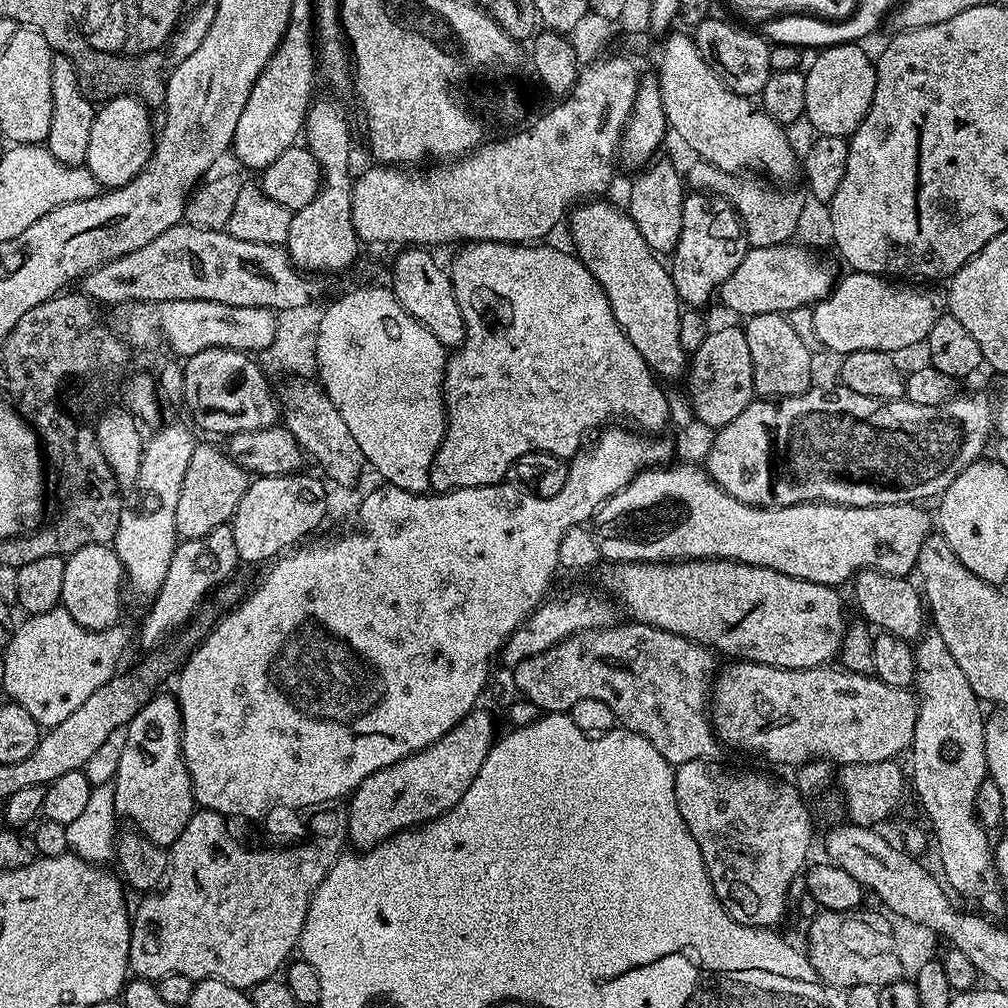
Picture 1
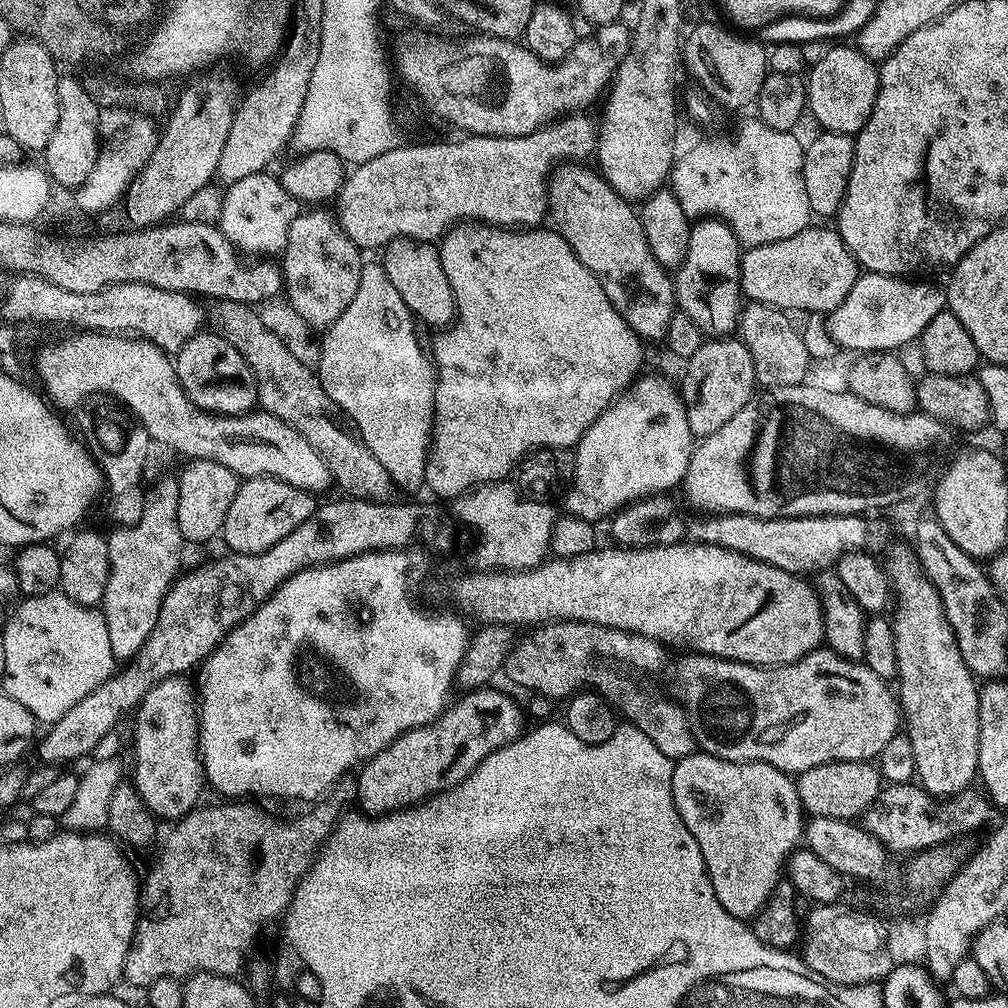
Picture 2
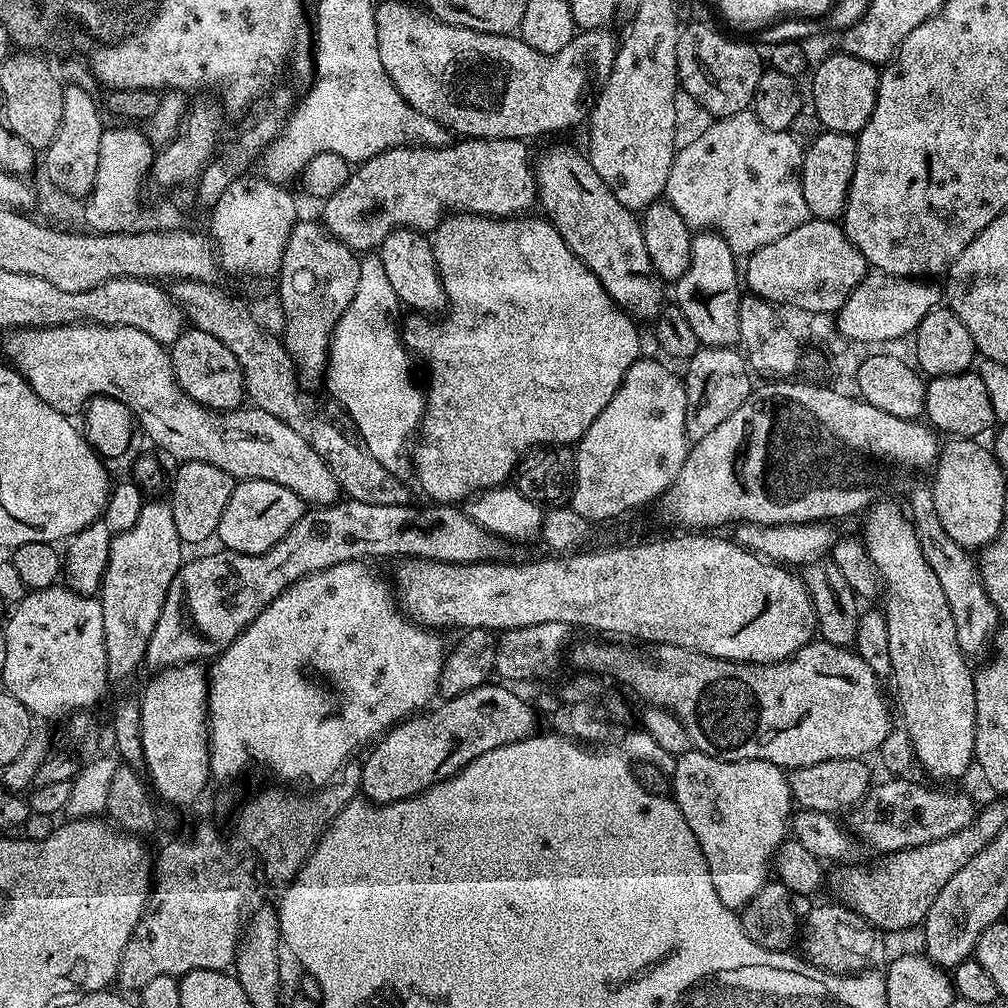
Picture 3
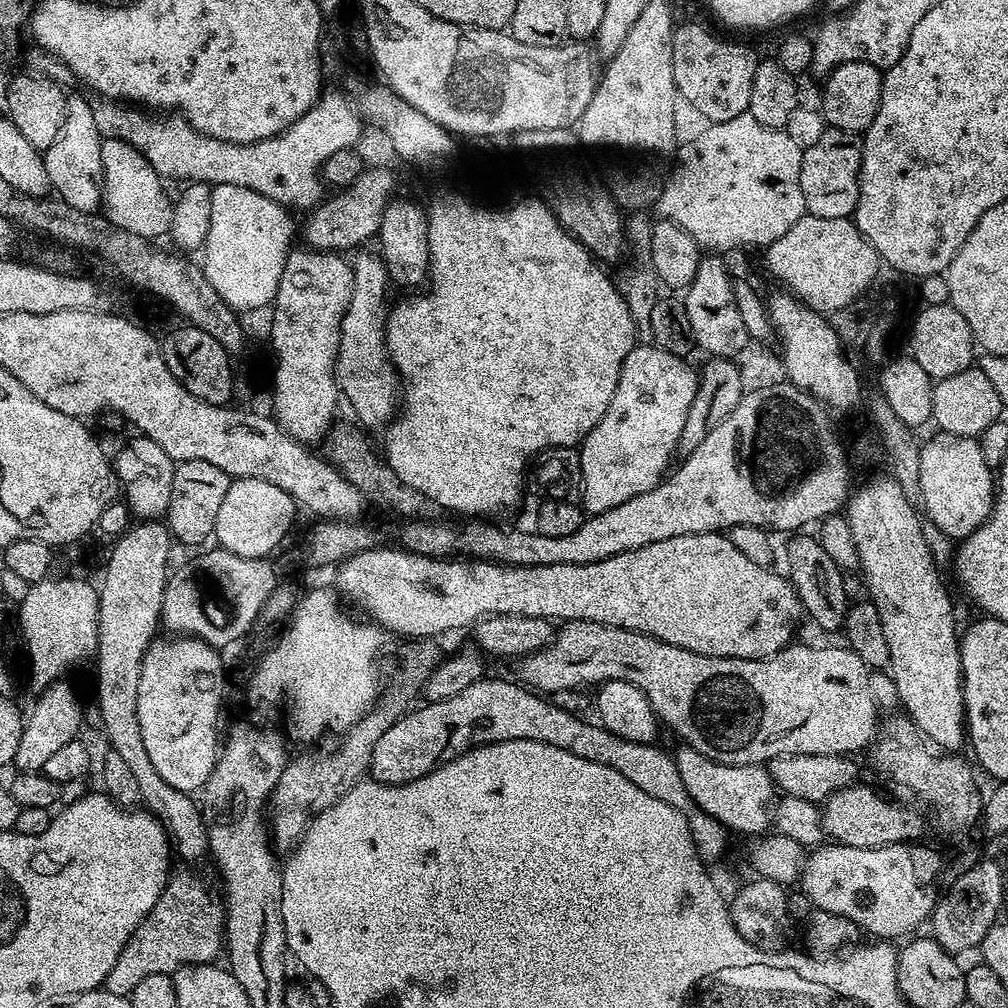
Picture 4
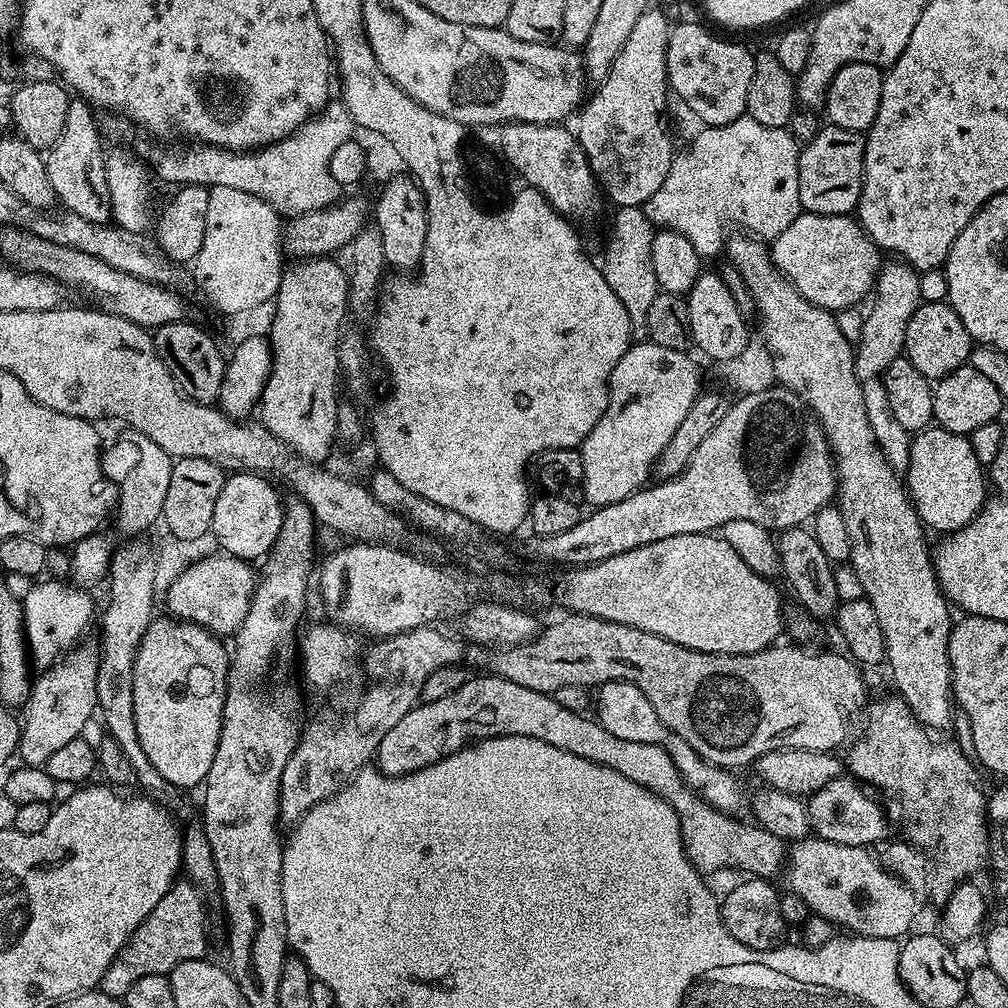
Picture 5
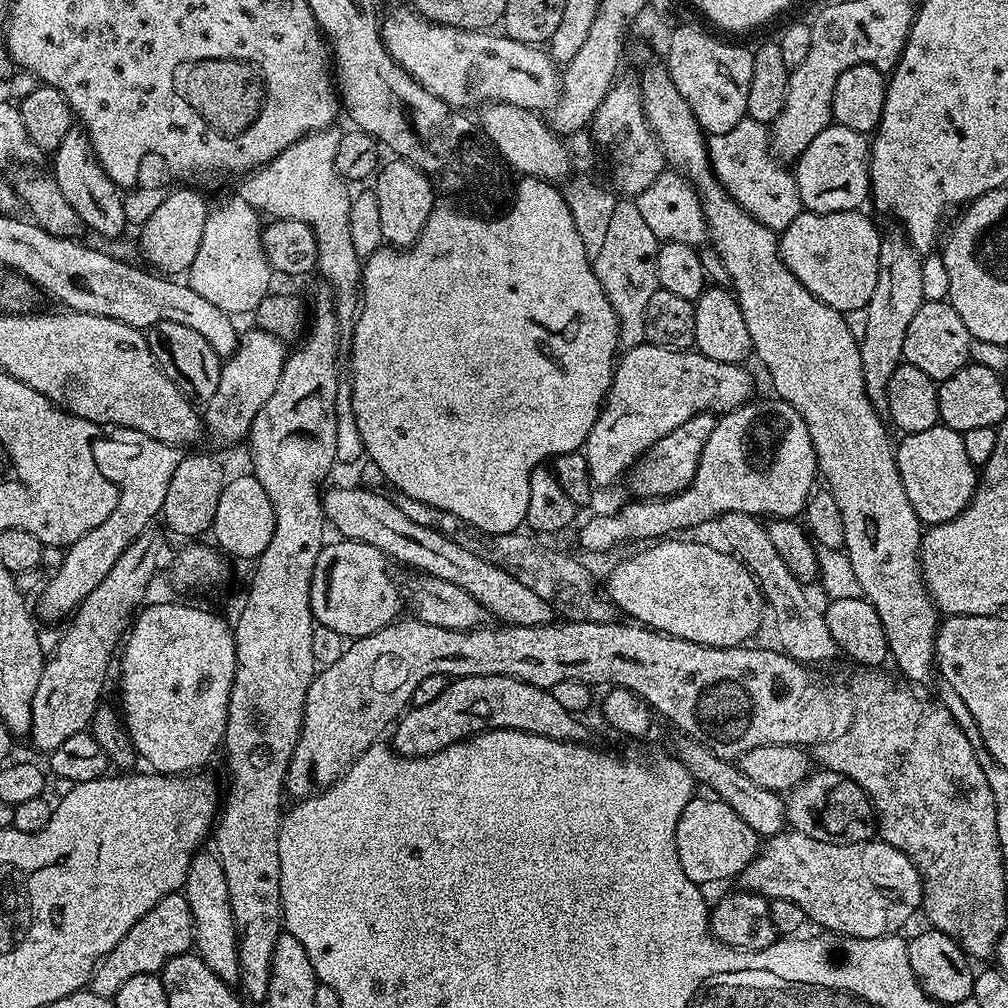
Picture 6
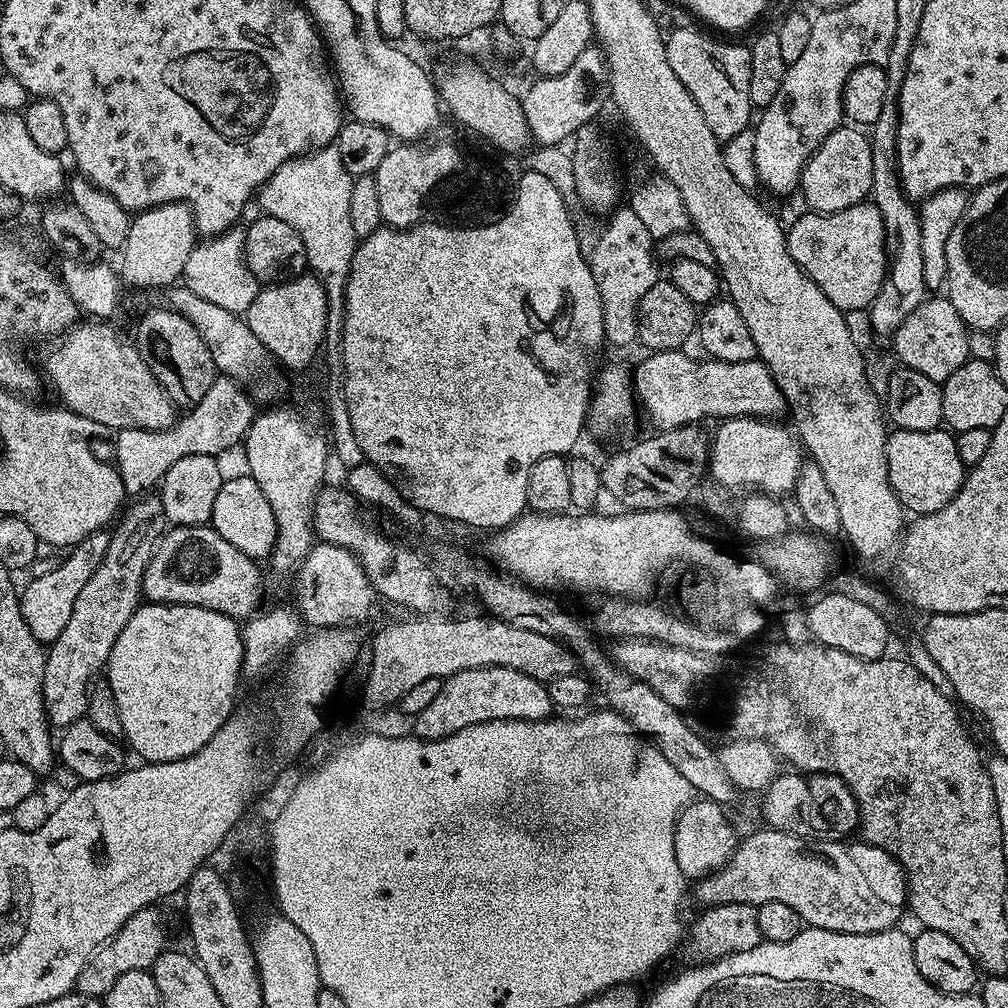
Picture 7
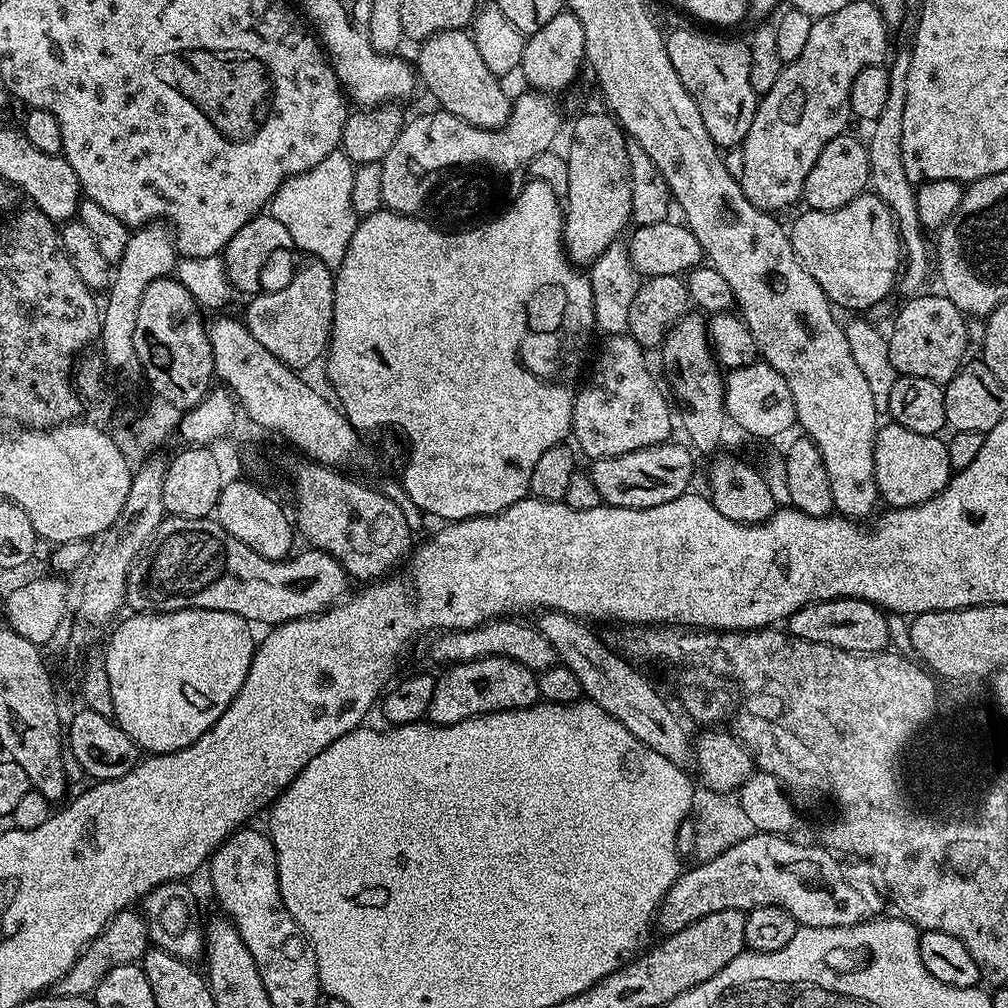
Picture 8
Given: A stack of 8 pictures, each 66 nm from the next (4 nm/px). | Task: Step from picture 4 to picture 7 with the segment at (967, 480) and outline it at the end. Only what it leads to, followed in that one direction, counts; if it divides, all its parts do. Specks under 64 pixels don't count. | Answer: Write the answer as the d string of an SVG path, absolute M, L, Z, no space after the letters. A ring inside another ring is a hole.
M943 427L934 430L902 430L888 432L886 442L886 470L890 486L900 500L900 505L916 516L934 514L958 494L966 469L958 458L956 437Z

